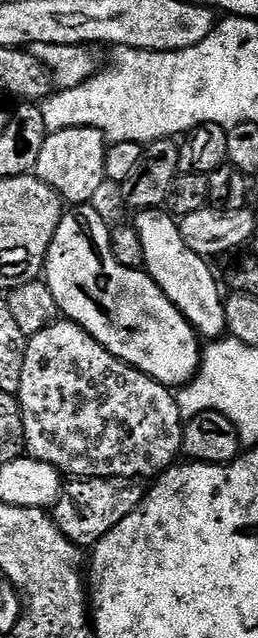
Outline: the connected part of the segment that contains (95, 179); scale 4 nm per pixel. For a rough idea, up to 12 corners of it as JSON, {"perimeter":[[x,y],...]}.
{"perimeter":[[92,127],[52,131],[34,174],[68,204],[107,179],[109,143]]}

